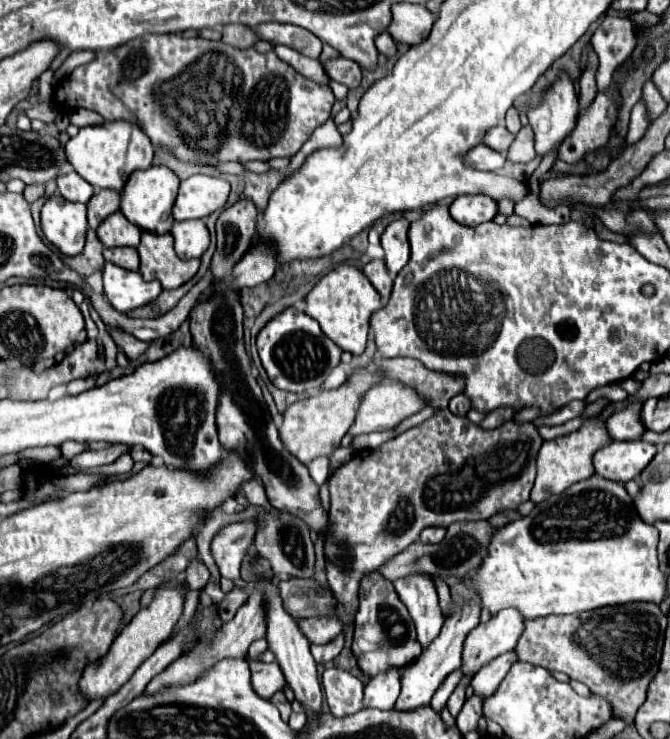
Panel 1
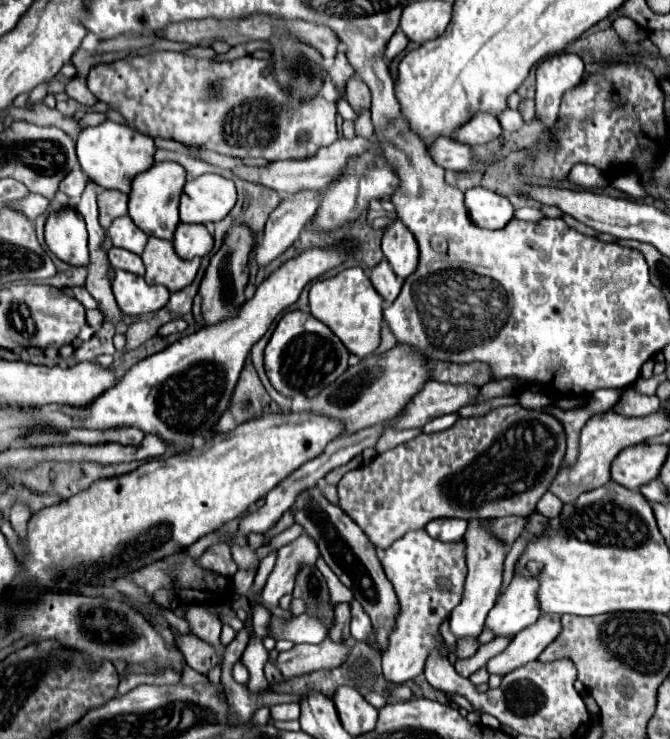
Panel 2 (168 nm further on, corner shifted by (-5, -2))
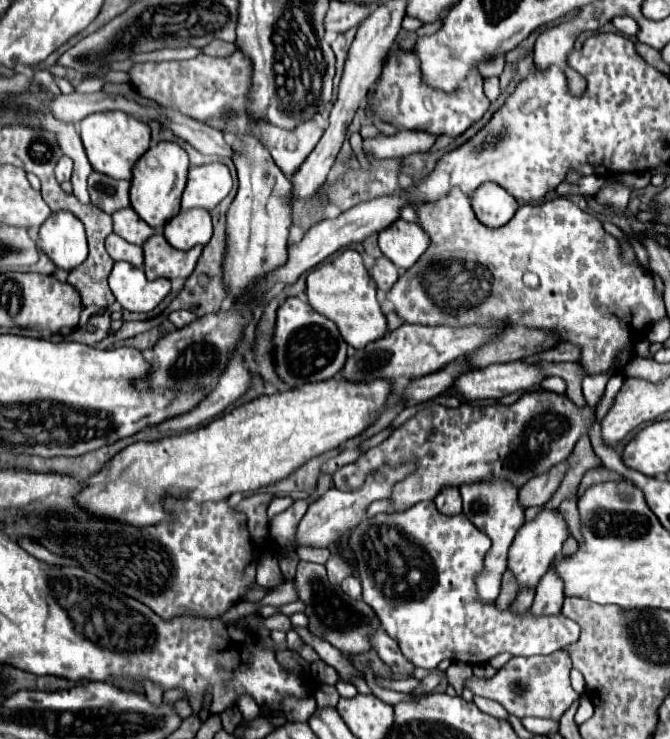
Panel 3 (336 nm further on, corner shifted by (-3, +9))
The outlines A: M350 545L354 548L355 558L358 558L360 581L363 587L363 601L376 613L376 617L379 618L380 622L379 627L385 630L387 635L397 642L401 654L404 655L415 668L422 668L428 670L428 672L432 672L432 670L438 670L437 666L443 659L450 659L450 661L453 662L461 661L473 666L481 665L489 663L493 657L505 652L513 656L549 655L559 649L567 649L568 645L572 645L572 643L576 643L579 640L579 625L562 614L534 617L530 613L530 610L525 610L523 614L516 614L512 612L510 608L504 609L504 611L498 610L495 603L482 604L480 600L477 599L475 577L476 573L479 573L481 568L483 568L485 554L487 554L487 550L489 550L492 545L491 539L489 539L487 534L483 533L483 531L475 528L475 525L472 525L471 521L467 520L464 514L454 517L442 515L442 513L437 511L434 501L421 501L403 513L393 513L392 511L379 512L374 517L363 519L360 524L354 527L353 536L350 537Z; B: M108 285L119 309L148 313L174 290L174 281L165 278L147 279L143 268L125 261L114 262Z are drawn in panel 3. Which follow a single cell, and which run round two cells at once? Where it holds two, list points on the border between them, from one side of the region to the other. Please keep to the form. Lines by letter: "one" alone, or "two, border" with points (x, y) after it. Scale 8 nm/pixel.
A: one
B: one

